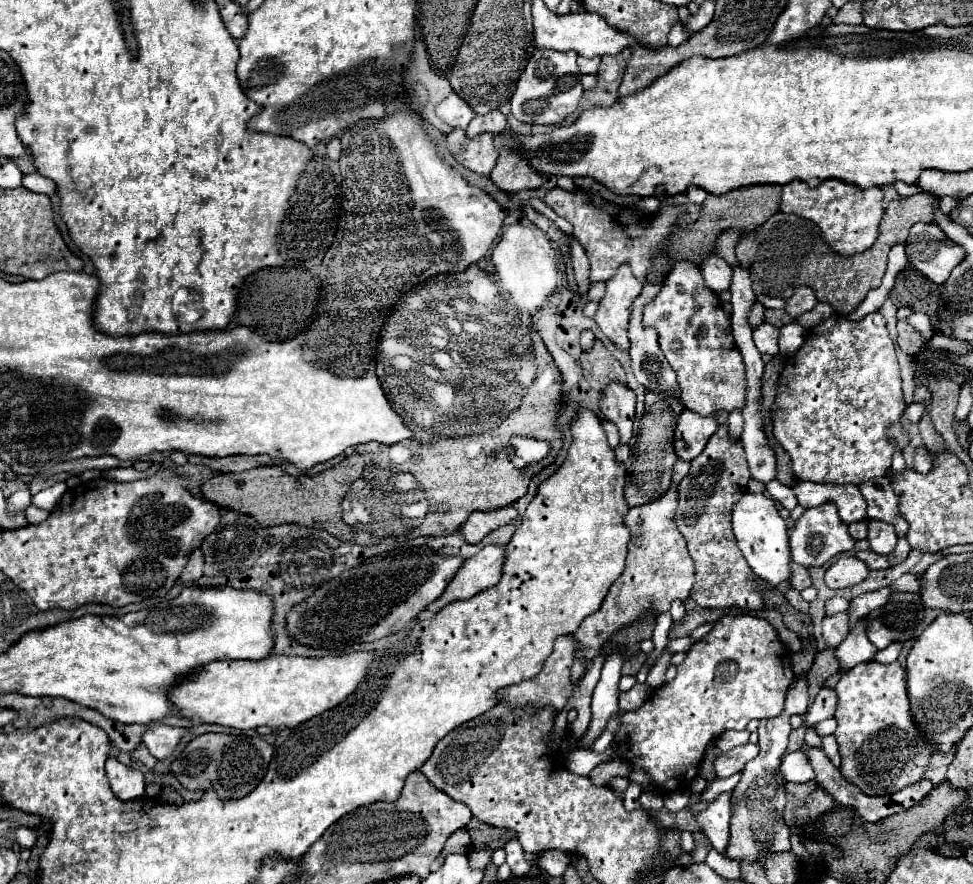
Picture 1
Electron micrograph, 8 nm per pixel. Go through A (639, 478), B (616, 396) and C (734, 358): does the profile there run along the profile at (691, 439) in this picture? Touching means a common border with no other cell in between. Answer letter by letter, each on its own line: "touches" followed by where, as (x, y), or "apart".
A: touches (674, 432)
B: apart
C: touches (697, 412)

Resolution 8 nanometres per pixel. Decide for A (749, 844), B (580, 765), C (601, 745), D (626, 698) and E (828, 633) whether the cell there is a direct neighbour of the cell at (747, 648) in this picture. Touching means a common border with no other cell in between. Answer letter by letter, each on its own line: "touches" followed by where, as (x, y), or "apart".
A: touches (784, 704)
B: touches (615, 750)
C: touches (615, 729)
D: touches (640, 704)
E: apart

